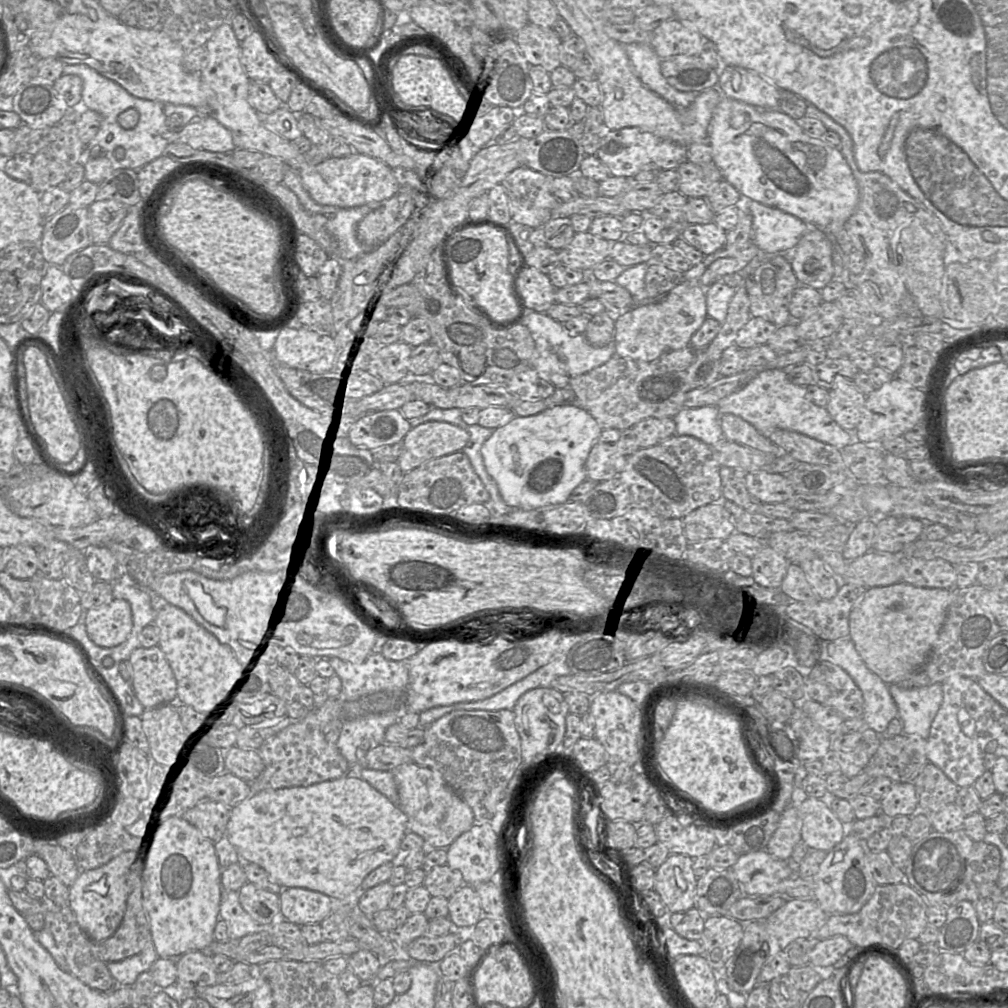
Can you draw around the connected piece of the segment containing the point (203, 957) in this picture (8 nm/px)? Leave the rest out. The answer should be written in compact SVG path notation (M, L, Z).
M190 951L183 954L176 960L176 967L176 984L163 991L179 1000L185 996L194 996L195 988L217 983L219 973L214 966L212 955L207 951Z

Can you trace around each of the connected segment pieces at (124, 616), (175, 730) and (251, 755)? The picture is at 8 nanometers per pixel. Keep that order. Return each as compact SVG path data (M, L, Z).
M113 598L107 604L92 607L86 612L85 626L89 638L96 645L105 648L118 646L126 641L133 628L131 606L125 599Z
M167 703L153 709L145 709L140 718L148 741L148 757L160 764L185 767L189 733L181 722L177 703Z
M232 747L225 755L225 769L241 780L252 783L264 770L264 762L256 750Z

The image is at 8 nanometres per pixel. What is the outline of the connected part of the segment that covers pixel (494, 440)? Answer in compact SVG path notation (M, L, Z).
M561 404L528 417L516 416L505 426L494 429L485 441L481 454L487 473L496 482L503 501L514 509L534 510L563 504L572 491L587 479L585 463L602 428L593 416L577 404Z

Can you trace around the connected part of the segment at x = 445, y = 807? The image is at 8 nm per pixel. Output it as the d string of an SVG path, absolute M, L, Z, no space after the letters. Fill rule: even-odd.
M411 762L394 770L393 775L399 795L399 807L408 819L408 831L421 836L427 849L447 849L456 838L475 824L472 809L438 771Z

